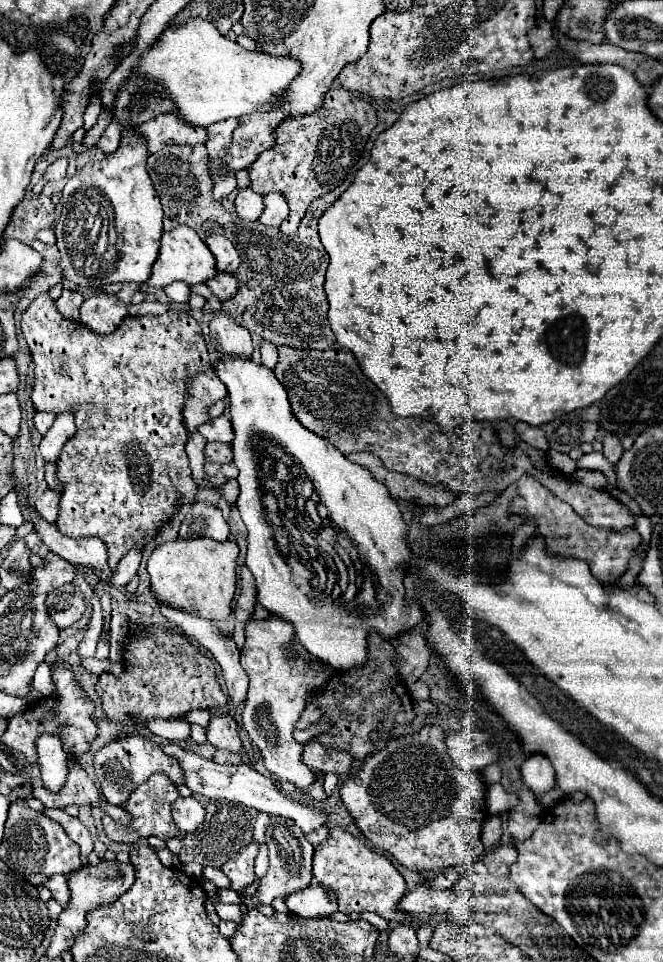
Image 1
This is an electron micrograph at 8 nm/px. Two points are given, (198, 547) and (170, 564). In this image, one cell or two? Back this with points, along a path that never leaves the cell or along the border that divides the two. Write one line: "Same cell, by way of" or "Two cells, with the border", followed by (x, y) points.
Same cell, by way of (184, 558)

